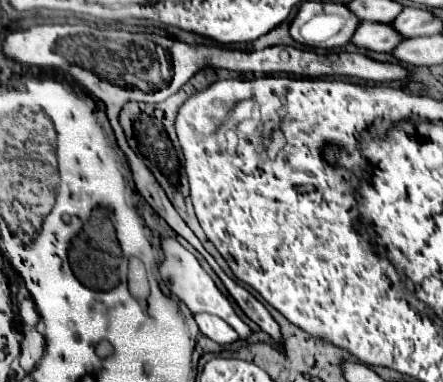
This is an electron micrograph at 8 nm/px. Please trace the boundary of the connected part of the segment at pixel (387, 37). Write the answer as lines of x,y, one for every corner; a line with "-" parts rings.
361,23
351,37
351,43
357,49
367,49
375,53
389,53
403,37
391,29
391,25
375,25
375,23

